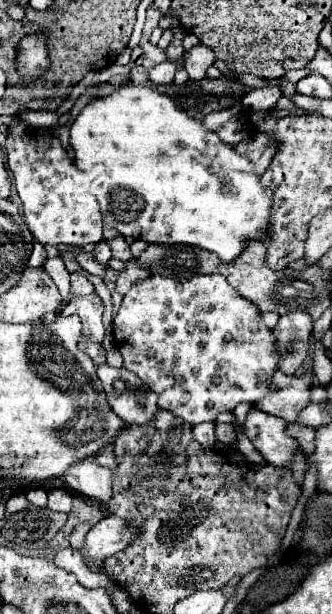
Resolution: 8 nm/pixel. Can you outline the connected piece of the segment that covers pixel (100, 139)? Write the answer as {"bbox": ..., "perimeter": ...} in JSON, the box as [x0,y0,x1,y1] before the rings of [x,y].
{"bbox":[70,86,274,262],"perimeter":[[[122,86],[118,88],[112,96],[106,96],[106,98],[98,98],[98,100],[92,100],[84,106],[84,110],[76,116],[72,128],[70,128],[70,146],[74,150],[74,160],[76,160],[76,166],[84,172],[90,172],[92,168],[100,166],[98,170],[98,176],[96,176],[96,184],[92,186],[94,188],[94,194],[100,202],[100,208],[102,208],[102,216],[104,216],[104,222],[114,228],[120,236],[124,238],[134,238],[134,240],[144,240],[148,244],[166,244],[166,246],[172,246],[172,244],[190,244],[190,246],[198,246],[198,248],[204,248],[204,250],[210,250],[214,254],[218,254],[218,258],[222,262],[234,262],[238,258],[238,254],[244,252],[246,248],[246,242],[252,242],[252,240],[260,240],[264,242],[268,238],[268,232],[270,232],[270,222],[272,222],[272,214],[270,210],[274,208],[274,198],[272,194],[268,194],[262,184],[260,184],[260,176],[254,174],[254,166],[250,162],[250,158],[238,154],[234,150],[234,146],[222,142],[218,138],[216,132],[208,130],[200,120],[188,116],[186,112],[178,110],[174,100],[164,94],[164,92],[158,92],[158,90],[152,90],[152,88],[146,88],[146,86]]]}

